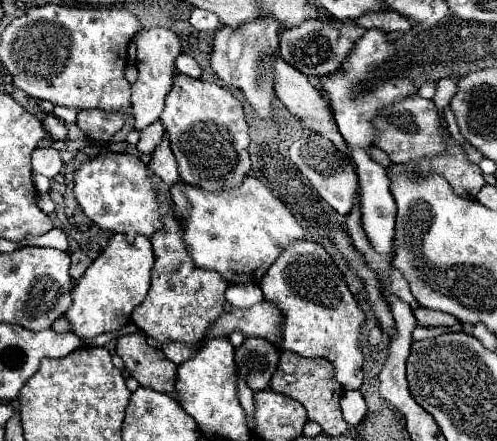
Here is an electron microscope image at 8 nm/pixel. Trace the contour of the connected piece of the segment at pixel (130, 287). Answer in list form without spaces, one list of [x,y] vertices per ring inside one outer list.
[[[123,234],[109,238],[109,246],[95,258],[87,272],[75,282],[71,290],[73,304],[65,312],[65,318],[71,324],[71,330],[81,338],[93,338],[103,332],[115,332],[131,322],[131,312],[139,306],[151,284],[151,266],[153,266],[153,248],[145,236],[137,236],[133,244],[125,240]]]

